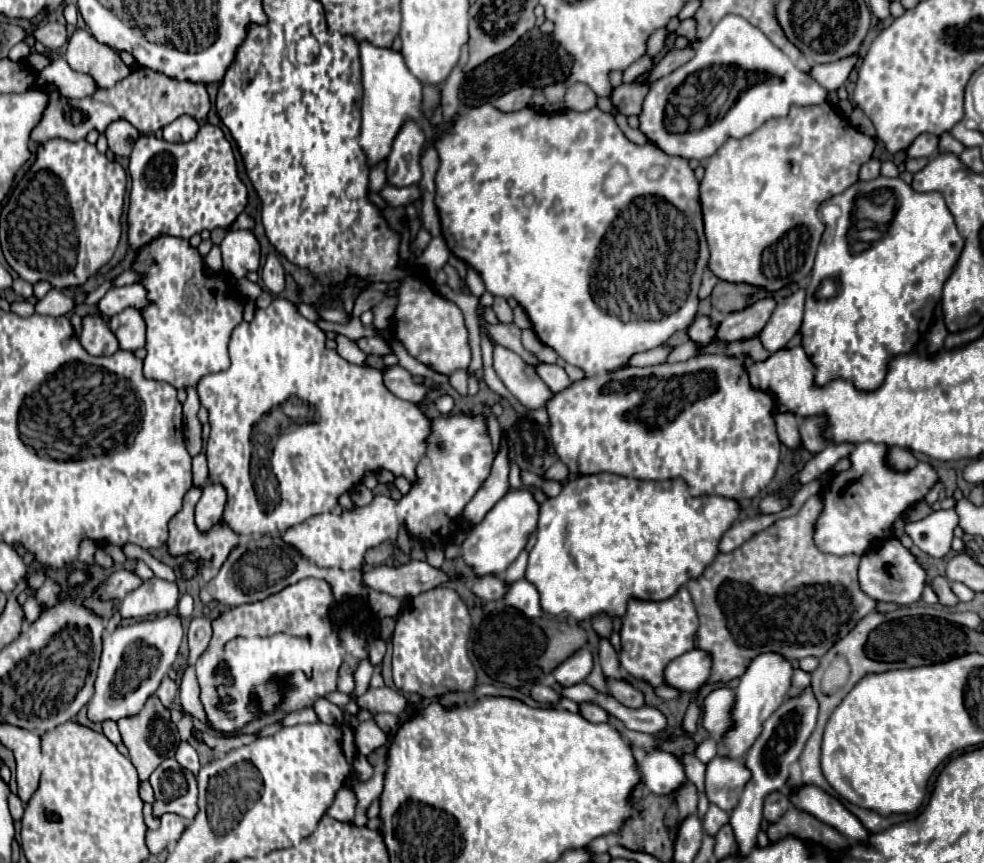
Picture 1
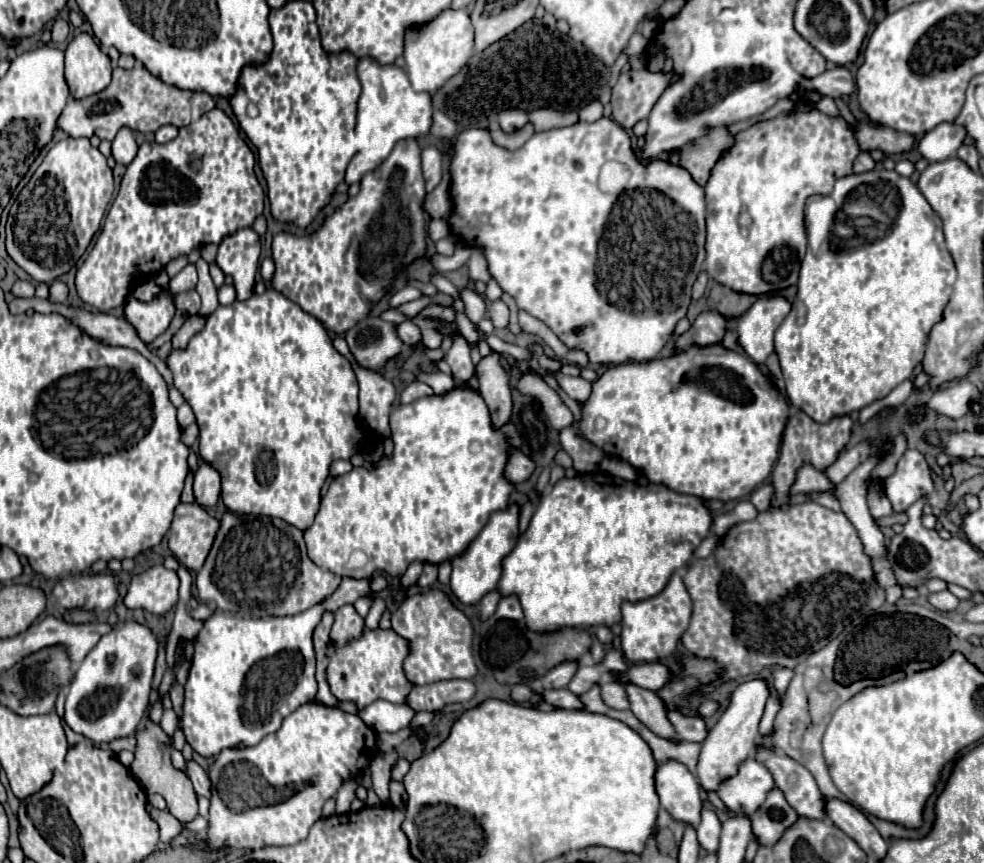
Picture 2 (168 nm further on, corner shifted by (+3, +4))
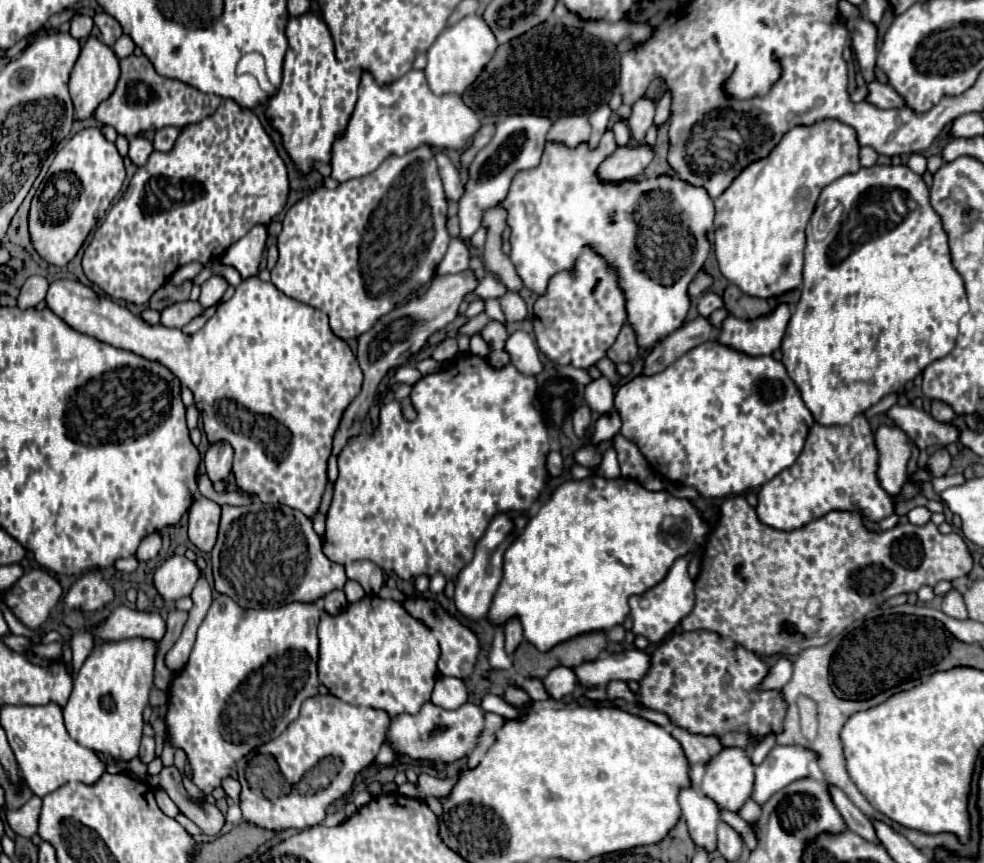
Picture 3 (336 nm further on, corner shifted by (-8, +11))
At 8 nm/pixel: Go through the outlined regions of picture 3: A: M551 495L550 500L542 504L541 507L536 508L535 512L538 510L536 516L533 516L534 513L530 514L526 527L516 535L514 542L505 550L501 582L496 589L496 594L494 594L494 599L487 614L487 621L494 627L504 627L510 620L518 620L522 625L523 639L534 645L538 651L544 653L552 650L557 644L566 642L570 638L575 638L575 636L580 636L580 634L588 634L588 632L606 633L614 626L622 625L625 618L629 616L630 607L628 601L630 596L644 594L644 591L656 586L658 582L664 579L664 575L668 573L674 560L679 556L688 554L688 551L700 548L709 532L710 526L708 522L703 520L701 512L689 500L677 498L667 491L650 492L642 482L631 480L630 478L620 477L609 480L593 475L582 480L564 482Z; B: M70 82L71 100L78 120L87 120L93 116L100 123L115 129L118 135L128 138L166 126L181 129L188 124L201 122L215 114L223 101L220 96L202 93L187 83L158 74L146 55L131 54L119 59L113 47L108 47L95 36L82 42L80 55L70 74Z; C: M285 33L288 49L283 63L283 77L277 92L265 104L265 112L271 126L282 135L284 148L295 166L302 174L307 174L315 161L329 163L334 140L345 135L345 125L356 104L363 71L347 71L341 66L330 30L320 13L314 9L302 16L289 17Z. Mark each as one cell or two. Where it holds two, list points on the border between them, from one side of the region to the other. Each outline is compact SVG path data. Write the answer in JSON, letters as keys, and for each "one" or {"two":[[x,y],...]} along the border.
{"A":"one","B":{"two":[[119,59],[119,75],[115,87],[95,109],[93,115]]},"C":"one"}

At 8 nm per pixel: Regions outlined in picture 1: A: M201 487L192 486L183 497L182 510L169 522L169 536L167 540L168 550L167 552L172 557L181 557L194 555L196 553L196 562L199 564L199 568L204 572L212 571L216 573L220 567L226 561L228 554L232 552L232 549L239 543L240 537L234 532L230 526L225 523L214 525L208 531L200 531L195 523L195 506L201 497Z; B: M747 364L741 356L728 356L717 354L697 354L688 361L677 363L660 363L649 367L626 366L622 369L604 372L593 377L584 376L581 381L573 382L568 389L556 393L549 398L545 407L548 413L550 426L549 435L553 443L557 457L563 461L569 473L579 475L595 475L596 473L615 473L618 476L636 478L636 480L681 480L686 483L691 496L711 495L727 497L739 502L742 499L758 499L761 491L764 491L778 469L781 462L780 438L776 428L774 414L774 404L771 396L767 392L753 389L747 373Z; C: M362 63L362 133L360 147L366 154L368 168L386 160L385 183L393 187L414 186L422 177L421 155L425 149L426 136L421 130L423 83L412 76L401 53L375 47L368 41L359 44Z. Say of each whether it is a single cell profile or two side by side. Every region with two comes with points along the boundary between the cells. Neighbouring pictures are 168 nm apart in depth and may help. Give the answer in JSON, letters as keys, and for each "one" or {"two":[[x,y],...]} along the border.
{"A":"one","B":"one","C":{"two":[[419,123],[414,120],[408,120],[399,129],[393,138],[386,159]]}}

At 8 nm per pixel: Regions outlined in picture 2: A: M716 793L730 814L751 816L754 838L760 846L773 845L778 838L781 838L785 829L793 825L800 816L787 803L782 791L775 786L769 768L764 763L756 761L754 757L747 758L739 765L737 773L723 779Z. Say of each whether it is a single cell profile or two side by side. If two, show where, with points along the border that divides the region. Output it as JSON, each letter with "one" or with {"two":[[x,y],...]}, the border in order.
{"A":{"two":[[776,786],[765,796],[764,800],[750,815]]}}

